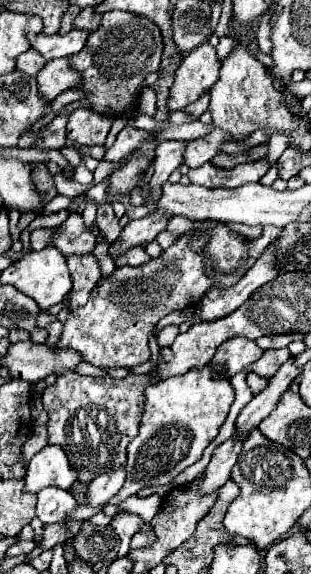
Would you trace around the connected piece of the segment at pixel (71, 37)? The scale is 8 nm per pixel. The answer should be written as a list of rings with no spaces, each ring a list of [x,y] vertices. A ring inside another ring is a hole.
[[[72,30],[68,34],[30,34],[28,40],[32,44],[34,50],[38,50],[46,60],[54,60],[54,58],[64,58],[64,56],[72,56],[78,54],[88,38],[88,30]]]

